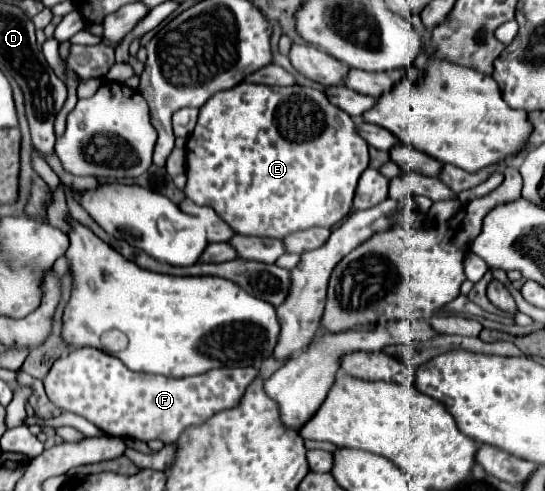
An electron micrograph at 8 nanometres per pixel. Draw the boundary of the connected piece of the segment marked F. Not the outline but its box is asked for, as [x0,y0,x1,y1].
[43,347,259,443]

